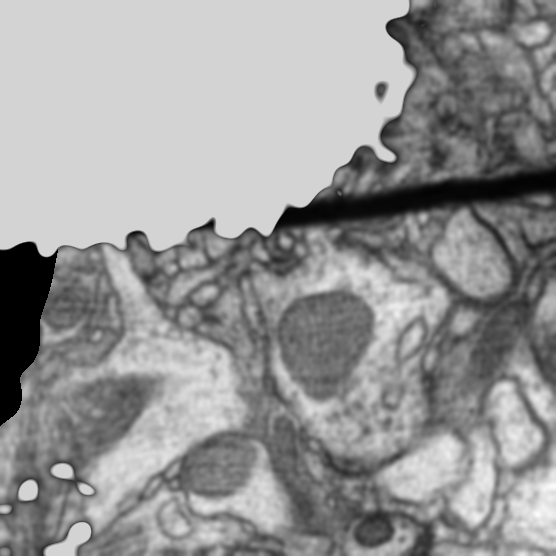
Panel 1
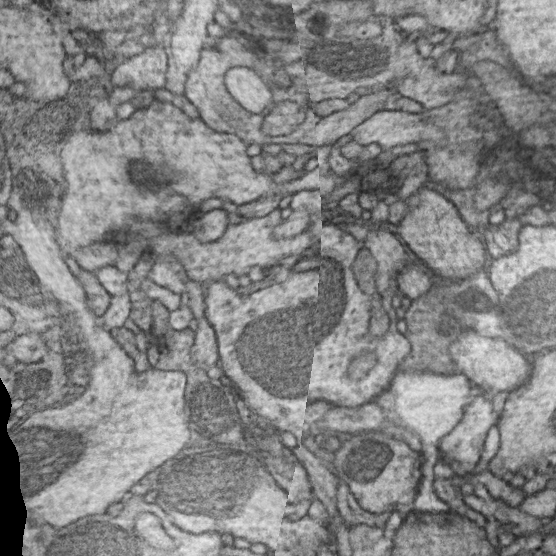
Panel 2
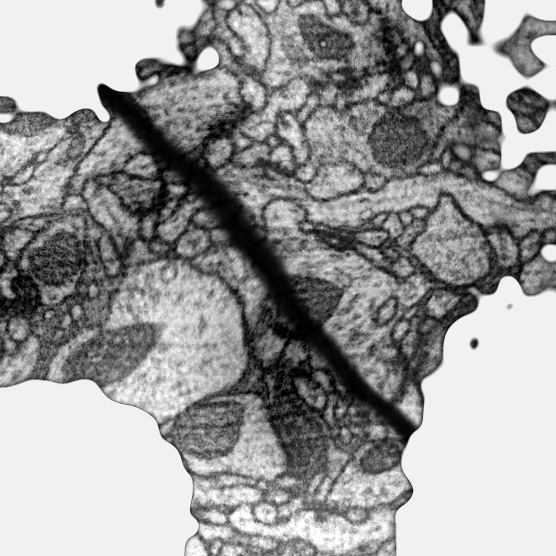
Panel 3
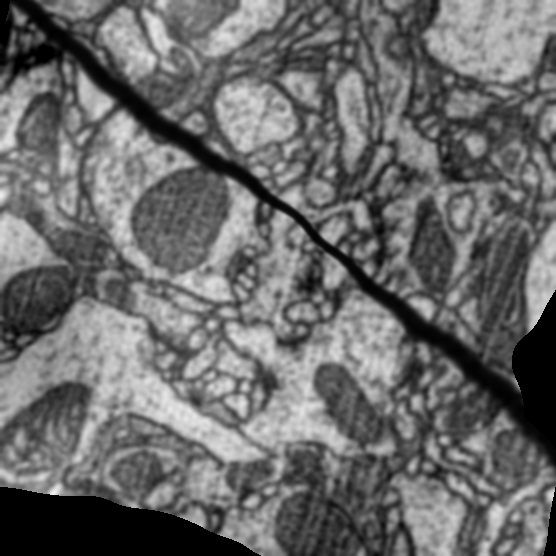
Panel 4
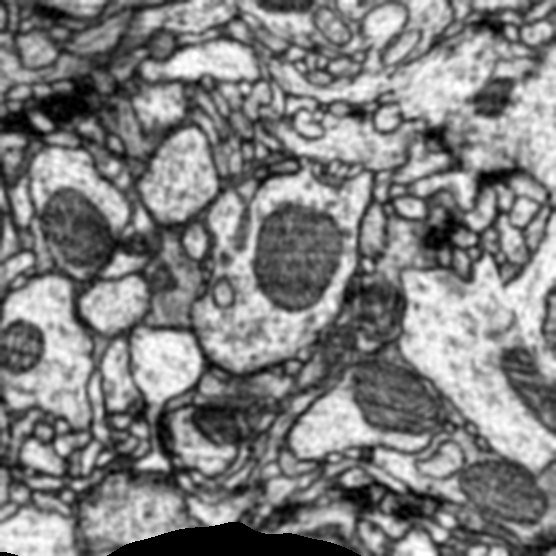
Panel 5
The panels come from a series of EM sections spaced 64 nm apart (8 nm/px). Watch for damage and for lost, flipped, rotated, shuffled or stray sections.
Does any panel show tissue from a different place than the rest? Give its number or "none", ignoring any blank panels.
none

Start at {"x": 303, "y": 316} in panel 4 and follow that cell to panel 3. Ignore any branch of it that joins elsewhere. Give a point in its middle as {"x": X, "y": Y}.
{"x": 219, "y": 150}

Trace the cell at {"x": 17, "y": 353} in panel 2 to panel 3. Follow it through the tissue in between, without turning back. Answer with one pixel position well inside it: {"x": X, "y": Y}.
{"x": 14, "y": 242}

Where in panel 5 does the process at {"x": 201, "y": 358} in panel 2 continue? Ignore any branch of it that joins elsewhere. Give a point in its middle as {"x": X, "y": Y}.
{"x": 371, "y": 229}

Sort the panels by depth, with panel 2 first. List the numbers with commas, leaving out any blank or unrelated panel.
2, 5, 4, 1, 3

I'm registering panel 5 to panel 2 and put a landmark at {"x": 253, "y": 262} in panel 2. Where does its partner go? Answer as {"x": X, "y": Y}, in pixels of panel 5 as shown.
{"x": 337, "y": 157}

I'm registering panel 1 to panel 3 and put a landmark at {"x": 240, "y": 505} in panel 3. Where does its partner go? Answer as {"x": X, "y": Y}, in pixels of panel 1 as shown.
{"x": 238, "y": 548}

